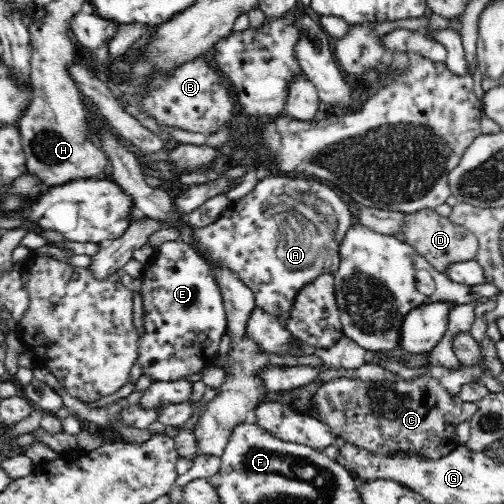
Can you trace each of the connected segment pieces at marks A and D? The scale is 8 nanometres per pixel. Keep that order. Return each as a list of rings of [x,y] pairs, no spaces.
[[[268,172],[260,177],[254,190],[238,201],[229,203],[218,220],[204,226],[192,227],[188,244],[208,260],[211,267],[228,269],[255,296],[255,306],[278,319],[292,314],[300,289],[323,274],[334,274],[341,261],[339,250],[342,239],[356,223],[348,204],[336,195],[328,184],[304,176],[289,176]]]
[[[431,208],[409,213],[402,236],[410,246],[414,247],[436,270],[442,273],[450,262],[474,259],[478,250],[478,239],[472,231],[461,224],[454,224],[449,218],[438,215]]]

